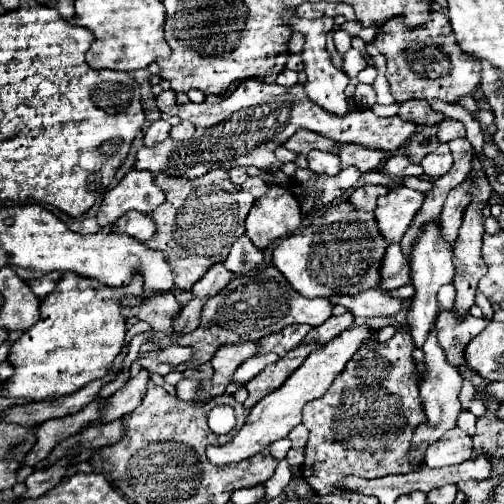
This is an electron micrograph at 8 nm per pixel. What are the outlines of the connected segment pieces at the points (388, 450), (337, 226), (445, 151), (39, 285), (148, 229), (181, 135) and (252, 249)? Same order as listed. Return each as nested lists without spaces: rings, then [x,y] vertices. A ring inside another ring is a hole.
[[[396,332],[388,342],[370,342],[358,348],[352,360],[346,364],[344,372],[332,382],[328,392],[312,400],[302,410],[302,424],[310,430],[310,438],[306,444],[306,462],[302,476],[314,488],[318,496],[348,496],[350,492],[342,492],[336,488],[336,482],[346,476],[364,476],[376,478],[386,474],[408,474],[418,470],[420,466],[410,464],[410,440],[414,436],[414,428],[426,422],[424,408],[420,404],[418,394],[418,368],[412,358],[414,340],[408,332]]]
[[[340,200],[336,204],[330,204],[330,208],[324,208],[322,214],[314,216],[310,226],[286,236],[276,246],[272,262],[286,276],[292,288],[306,298],[316,298],[316,296],[330,298],[330,296],[340,296],[340,294],[356,296],[356,292],[380,290],[380,284],[382,284],[380,266],[386,254],[386,248],[388,248],[388,242],[378,232],[378,222],[374,220],[374,212],[356,210],[354,204],[350,204],[350,200]]]
[[[440,144],[432,154],[428,154],[420,166],[424,168],[424,174],[430,178],[440,178],[450,170],[452,164],[452,156],[450,156],[450,148],[448,144]]]
[[[50,272],[50,274],[46,274],[46,276],[38,278],[38,280],[30,280],[28,284],[30,284],[32,292],[34,292],[38,298],[44,298],[48,292],[52,292],[52,290],[56,288],[60,276],[62,276],[60,272]]]
[[[132,210],[132,212],[126,212],[124,216],[120,216],[112,224],[110,230],[116,232],[116,234],[128,234],[128,236],[140,240],[140,242],[146,242],[148,238],[154,236],[156,226],[154,226],[154,222],[152,222],[152,218],[148,214]]]
[[[180,122],[180,124],[174,126],[172,132],[170,132],[170,138],[172,138],[172,140],[178,140],[178,142],[188,140],[188,136],[194,136],[194,124],[192,124],[192,122]]]
[[[242,234],[230,248],[230,254],[224,262],[224,266],[228,270],[232,270],[234,274],[250,274],[254,272],[260,264],[262,264],[264,256],[262,250],[258,250],[250,238],[246,234]]]

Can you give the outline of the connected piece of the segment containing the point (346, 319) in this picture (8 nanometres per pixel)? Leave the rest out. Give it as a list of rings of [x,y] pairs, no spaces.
[[[344,312],[342,316],[330,316],[324,324],[320,324],[318,328],[312,328],[312,332],[306,334],[304,342],[316,342],[318,340],[320,344],[326,344],[332,338],[336,338],[340,332],[350,328],[352,324],[354,324],[354,314],[352,312]]]

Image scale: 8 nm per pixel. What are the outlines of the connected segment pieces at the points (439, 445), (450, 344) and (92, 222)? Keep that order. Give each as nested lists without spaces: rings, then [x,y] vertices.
[[[458,426],[446,432],[440,440],[430,444],[424,456],[428,468],[442,468],[452,464],[462,464],[472,456],[472,438]]]
[[[442,310],[438,314],[438,342],[442,344],[444,352],[446,352],[446,360],[454,366],[462,364],[462,354],[464,348],[468,344],[468,340],[472,340],[476,334],[480,334],[488,320],[486,318],[474,318],[468,316],[464,320],[458,320],[454,314],[450,314],[450,310]]]
[[[84,218],[84,220],[72,222],[70,230],[80,232],[80,234],[94,234],[94,232],[100,232],[102,228],[100,228],[100,224],[96,224],[96,218]]]

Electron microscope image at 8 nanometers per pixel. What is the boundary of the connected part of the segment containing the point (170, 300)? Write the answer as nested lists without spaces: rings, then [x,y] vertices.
[[[170,292],[160,294],[160,296],[150,296],[148,300],[143,300],[135,307],[124,307],[122,314],[125,317],[136,317],[138,320],[150,324],[154,330],[160,330],[164,334],[174,332],[174,318],[178,318],[182,306],[178,304],[176,296]]]

